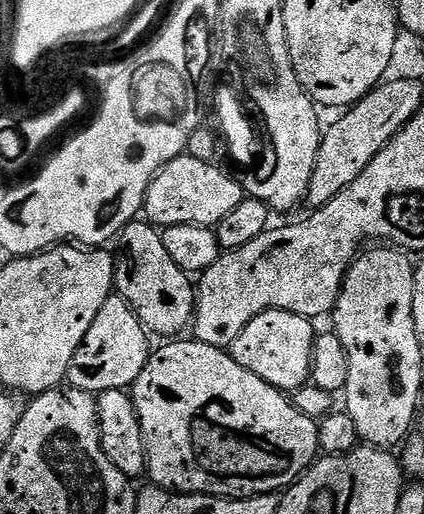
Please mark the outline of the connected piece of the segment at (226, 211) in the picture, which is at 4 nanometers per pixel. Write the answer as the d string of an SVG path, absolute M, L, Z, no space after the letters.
M187 155L165 163L150 183L144 197L143 212L147 220L157 227L219 225L222 219L226 219L226 215L230 215L230 211L234 211L234 207L245 201L246 194L236 177L231 172L223 173L218 166L219 164Z

